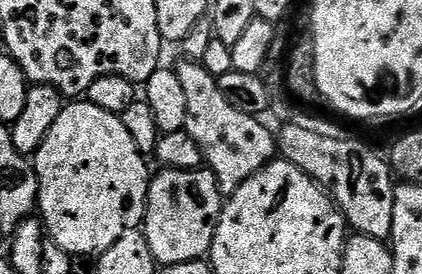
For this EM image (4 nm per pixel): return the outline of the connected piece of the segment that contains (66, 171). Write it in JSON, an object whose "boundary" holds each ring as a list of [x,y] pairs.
{"boundary":[[[87,102],[65,103],[58,122],[54,122],[34,157],[40,183],[38,216],[44,221],[51,243],[71,257],[95,257],[114,246],[122,234],[137,231],[144,223],[144,212],[148,208],[148,163],[138,146],[134,146],[134,138],[130,138],[117,113]]]}

